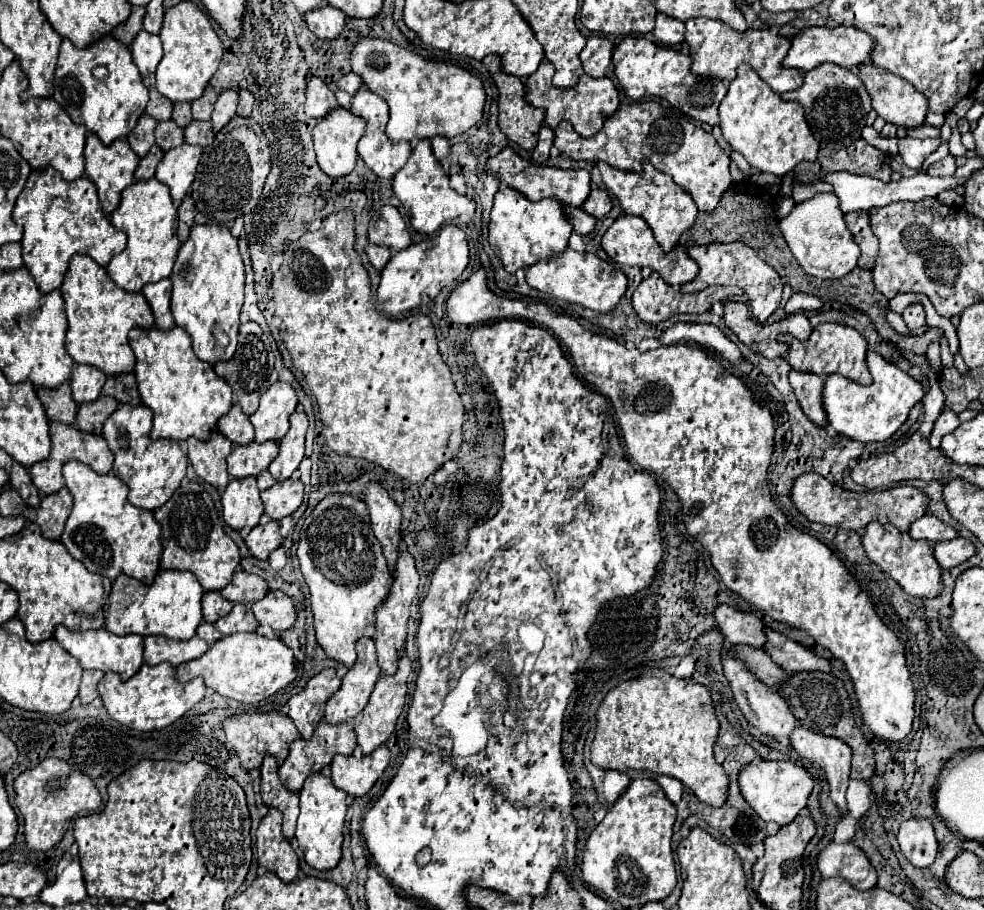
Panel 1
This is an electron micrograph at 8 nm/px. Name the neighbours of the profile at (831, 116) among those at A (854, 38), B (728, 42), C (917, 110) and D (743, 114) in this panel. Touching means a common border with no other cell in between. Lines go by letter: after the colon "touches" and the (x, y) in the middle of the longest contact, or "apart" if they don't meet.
A: touches (829, 63)
B: touches (796, 88)
C: touches (865, 88)
D: touches (805, 117)

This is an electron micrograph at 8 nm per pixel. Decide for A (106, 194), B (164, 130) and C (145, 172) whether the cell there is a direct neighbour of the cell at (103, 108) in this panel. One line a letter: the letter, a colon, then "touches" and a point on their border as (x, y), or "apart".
A: touches (101, 140)
B: apart
C: apart

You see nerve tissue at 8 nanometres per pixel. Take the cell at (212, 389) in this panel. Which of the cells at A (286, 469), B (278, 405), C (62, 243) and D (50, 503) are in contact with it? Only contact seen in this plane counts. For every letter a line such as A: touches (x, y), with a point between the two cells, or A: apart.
A: apart
B: apart
C: apart
D: apart

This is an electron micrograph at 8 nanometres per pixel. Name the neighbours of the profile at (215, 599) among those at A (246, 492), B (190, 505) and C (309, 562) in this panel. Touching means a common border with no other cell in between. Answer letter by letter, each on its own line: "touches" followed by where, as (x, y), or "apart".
A: apart
B: touches (212, 590)
C: apart

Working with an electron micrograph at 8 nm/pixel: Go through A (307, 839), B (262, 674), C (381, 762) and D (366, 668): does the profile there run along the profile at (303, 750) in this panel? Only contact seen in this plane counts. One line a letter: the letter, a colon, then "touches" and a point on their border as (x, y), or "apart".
A: touches (306, 778)
B: apart
C: touches (339, 754)
D: touches (335, 724)

